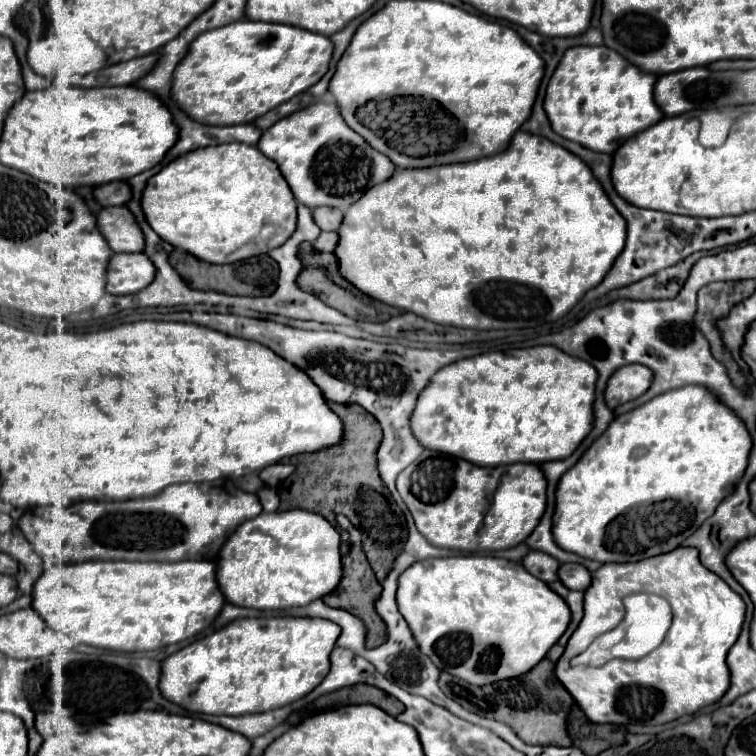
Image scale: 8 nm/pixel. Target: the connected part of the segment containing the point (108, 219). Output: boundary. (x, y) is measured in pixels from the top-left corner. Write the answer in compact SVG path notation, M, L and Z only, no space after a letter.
M109 206L97 214L97 224L113 252L143 252L145 236L127 206Z

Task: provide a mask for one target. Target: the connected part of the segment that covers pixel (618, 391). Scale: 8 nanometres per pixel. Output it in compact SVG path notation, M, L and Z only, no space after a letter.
M629 364L625 368L619 368L609 378L605 390L605 402L609 408L617 408L619 404L625 404L645 394L651 382L653 382L653 372L643 364Z

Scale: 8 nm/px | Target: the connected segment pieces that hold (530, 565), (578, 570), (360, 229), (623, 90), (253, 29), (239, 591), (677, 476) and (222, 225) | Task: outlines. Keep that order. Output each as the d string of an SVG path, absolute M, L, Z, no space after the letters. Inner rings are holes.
M531 550L525 558L523 558L523 566L533 574L537 576L539 580L543 582L553 582L557 580L557 566L559 566L559 560L545 554L545 552L537 552L537 550Z
M561 564L559 580L573 590L587 590L591 584L591 572L583 564Z
M517 132L509 148L497 156L451 166L445 164L421 170L397 170L385 184L377 184L377 188L365 192L365 196L361 196L361 200L357 200L353 208L349 208L343 218L339 236L339 246L335 250L339 258L339 272L367 296L399 310L419 314L421 318L433 320L435 324L471 330L497 330L531 328L563 318L591 288L595 288L605 278L605 274L613 266L613 260L617 260L617 256L621 254L621 248L625 246L625 220L623 216L619 216L617 208L613 208L613 204L605 196L605 190L601 188L601 182L593 176L591 168L581 158L577 158L563 146L545 140L543 136Z
M607 46L569 48L557 66L545 96L545 112L553 130L595 152L617 152L629 138L657 124L665 114L653 100L657 74L643 72Z
M239 20L203 32L181 60L173 78L173 98L201 124L245 124L307 92L329 70L333 42L291 24Z
M287 510L287 512L273 512L273 514L263 512L261 516L241 524L241 528L237 528L237 532L233 532L233 536L229 536L229 544L225 544L225 548L221 548L221 556L219 556L219 562L217 562L217 578L219 578L217 582L219 582L219 588L227 596L225 600L229 604L235 604L235 606L247 606L247 608L257 608L257 610L287 610L287 608L307 606L307 604L323 598L325 594L333 592L339 586L339 582L343 578L343 564L341 564L339 544L341 544L339 532L321 514L307 512L307 510Z
M685 386L673 392L665 392L661 396L655 396L653 400L637 406L635 410L617 416L609 428L605 430L603 436L599 436L591 448L579 458L579 462L563 474L563 478L559 480L559 488L557 488L557 508L555 508L555 520L553 520L553 536L557 540L557 544L561 544L561 548L569 550L569 552L577 552L583 558L591 558L591 560L599 560L599 562L637 562L637 560L645 560L651 556L659 556L665 552L671 552L675 548L679 548L709 516L713 516L713 512L717 510L717 506L721 504L721 500L725 500L733 488L737 486L737 482L741 480L741 476L747 470L749 464L749 454L753 448L753 440L743 424L741 418L737 418L737 414L733 414L733 410L729 406L725 406L717 396L713 396L713 392L705 386ZM637 446L645 446L647 454L643 458L633 458L631 452Z
M221 144L221 146L207 146L207 148L199 148L193 150L177 160L173 160L171 164L167 164L159 174L155 174L149 182L147 188L143 192L143 212L147 216L147 222L151 224L151 228L169 244L183 248L185 252L191 252L193 256L205 260L210 264L231 264L231 262L239 262L239 260L247 260L251 256L259 256L259 254L267 254L279 246L283 246L291 234L297 228L297 202L295 196L289 188L289 184L285 182L285 178L281 176L277 164L273 164L273 160L269 160L267 156L261 156L261 152L255 146L245 146L245 144Z

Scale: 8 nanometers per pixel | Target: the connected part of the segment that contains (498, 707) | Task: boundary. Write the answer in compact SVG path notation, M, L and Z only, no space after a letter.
M547 658L541 660L537 668L527 672L525 676L515 678L515 680L497 682L491 686L473 686L473 684L467 684L465 680L457 680L455 676L449 676L447 672L441 672L439 684L447 696L455 698L467 710L479 716L497 718L509 724L521 736L521 740L529 744L553 744L553 746L573 744L567 734L567 716L575 700L565 690L565 686L557 680L555 664Z

